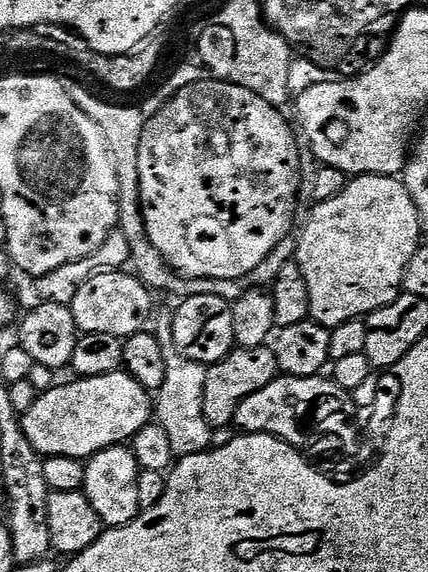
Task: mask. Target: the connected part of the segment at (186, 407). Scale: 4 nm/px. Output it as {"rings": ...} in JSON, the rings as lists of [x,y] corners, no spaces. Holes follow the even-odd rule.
{"rings":[[[159,308],[154,317],[154,336],[164,354],[166,377],[164,385],[158,390],[154,401],[154,415],[159,424],[174,424],[178,430],[173,438],[173,448],[179,456],[198,454],[209,450],[213,444],[213,428],[207,423],[203,415],[203,395],[206,379],[206,369],[199,363],[189,362],[176,349],[175,338],[172,336],[174,314],[171,308]],[[212,441],[212,442],[211,442]]]}

